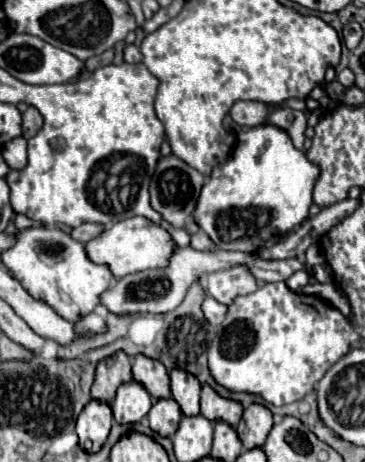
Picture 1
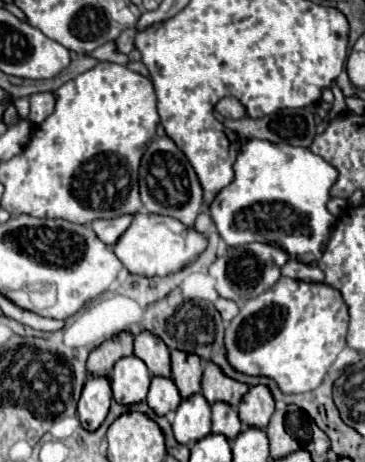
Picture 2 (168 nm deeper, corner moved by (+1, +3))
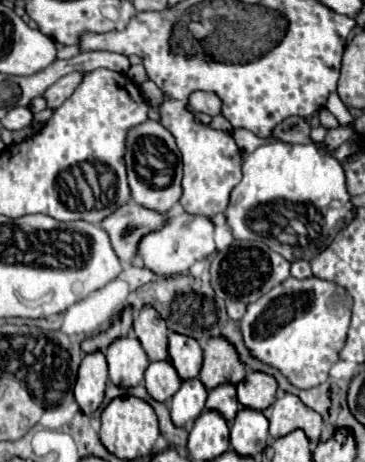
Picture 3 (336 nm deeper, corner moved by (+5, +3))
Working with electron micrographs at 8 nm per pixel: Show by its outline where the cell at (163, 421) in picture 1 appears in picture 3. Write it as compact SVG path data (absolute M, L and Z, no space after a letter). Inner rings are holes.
M169 360L149 364L145 372L145 388L153 400L157 402L171 400L173 394L179 390L179 386L181 386L181 380Z

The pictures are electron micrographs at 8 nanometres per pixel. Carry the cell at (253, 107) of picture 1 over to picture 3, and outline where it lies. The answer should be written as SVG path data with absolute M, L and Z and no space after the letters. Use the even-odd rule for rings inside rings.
M193 92L189 98L189 106L195 112L205 112L209 116L221 114L221 100L213 92Z

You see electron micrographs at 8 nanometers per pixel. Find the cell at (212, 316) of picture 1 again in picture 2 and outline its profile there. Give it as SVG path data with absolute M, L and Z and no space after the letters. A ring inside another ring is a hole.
M217 298L215 300L215 308L221 312L225 322L231 322L237 314L239 314L239 304L233 300L225 300L225 298Z

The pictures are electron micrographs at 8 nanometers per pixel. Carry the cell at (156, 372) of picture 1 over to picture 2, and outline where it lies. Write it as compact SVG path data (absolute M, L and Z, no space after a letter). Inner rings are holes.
M143 330L135 336L135 356L139 356L151 374L161 374L165 378L171 376L171 362L169 362L169 348L155 336L153 332Z

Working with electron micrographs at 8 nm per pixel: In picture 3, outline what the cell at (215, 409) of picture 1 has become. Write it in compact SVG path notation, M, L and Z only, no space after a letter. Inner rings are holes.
M217 336L215 340L207 340L203 344L203 366L199 372L199 380L207 390L213 390L221 384L237 386L245 378L245 368L239 362L239 356L227 340Z

